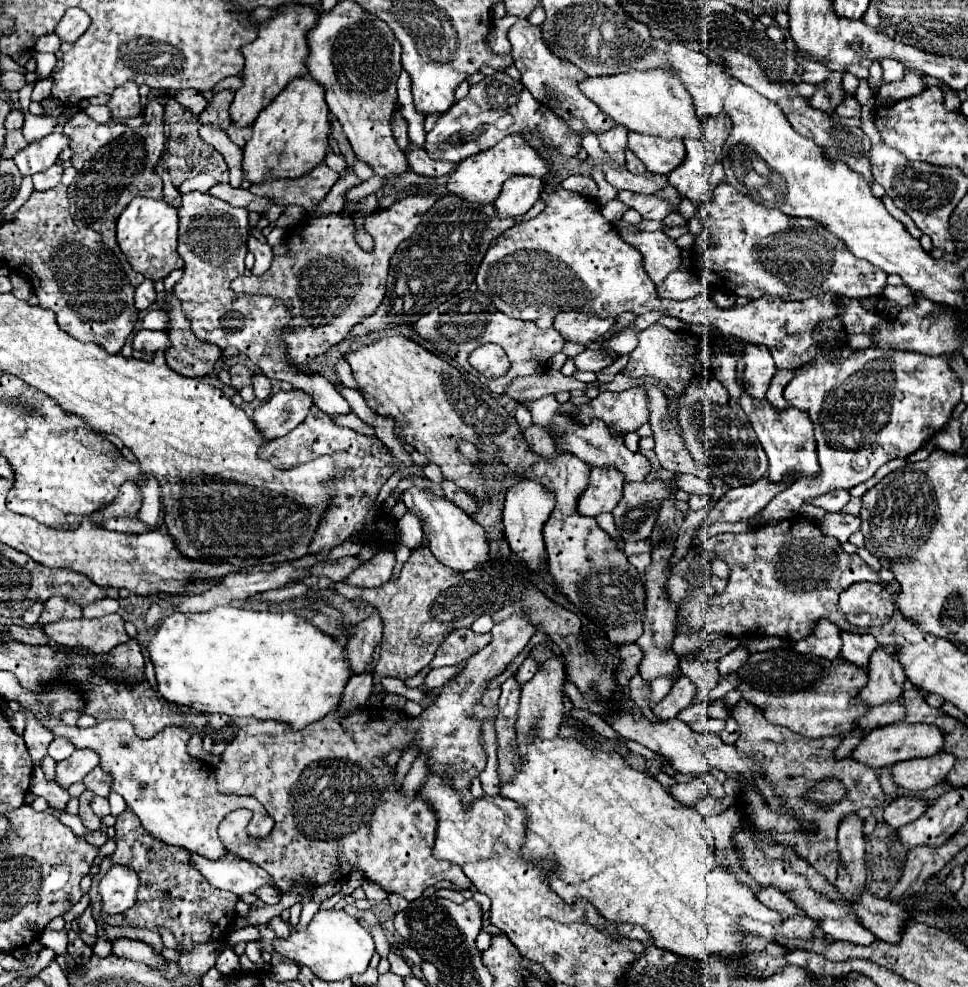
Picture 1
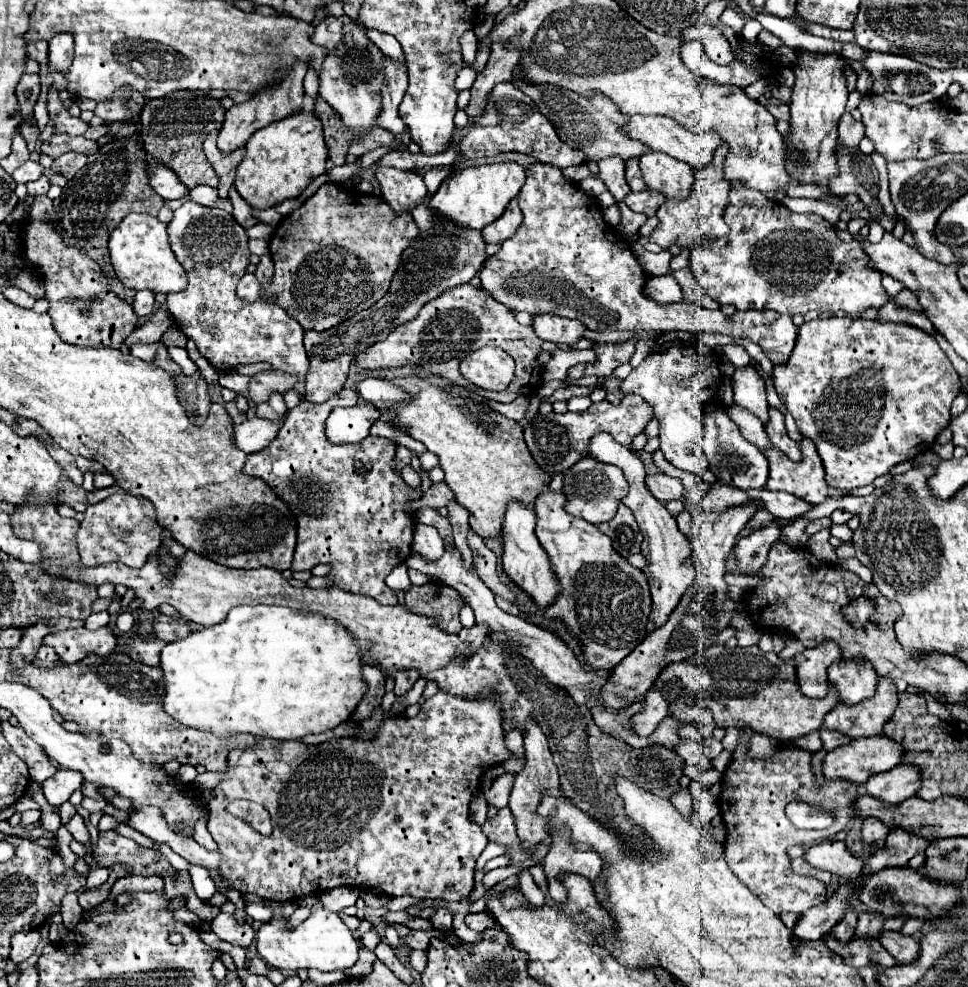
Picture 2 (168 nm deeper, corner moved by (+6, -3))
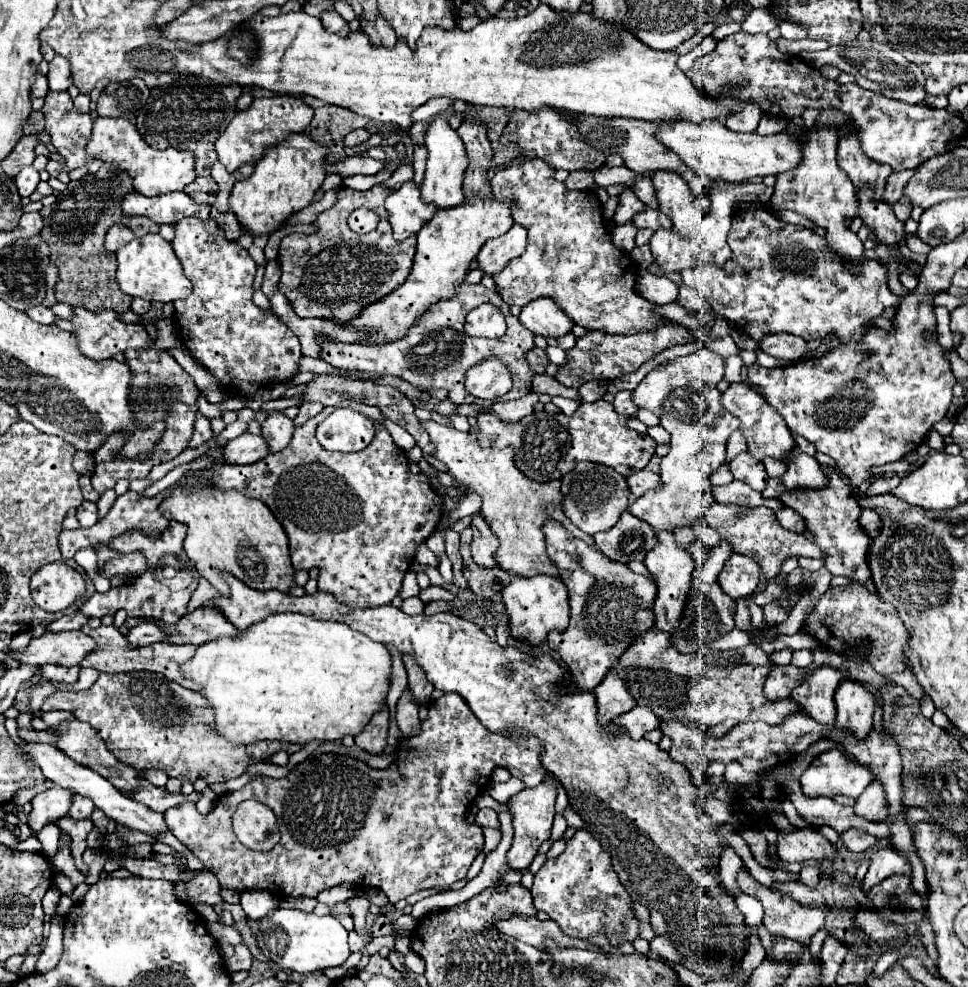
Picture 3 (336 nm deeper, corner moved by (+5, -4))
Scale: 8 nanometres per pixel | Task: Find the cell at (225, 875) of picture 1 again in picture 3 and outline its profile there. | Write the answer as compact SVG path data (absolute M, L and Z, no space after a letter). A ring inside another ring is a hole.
M28 744L28 746L22 746L22 750L26 750L26 754L32 756L32 758L38 762L38 766L42 768L42 772L44 772L44 776L46 776L48 780L52 780L54 784L58 784L58 786L62 786L62 788L70 788L74 794L88 796L88 798L96 804L96 808L100 808L100 810L102 810L108 818L112 818L114 822L118 822L118 824L122 824L122 826L126 826L126 828L130 828L130 830L140 830L140 832L148 834L148 836L152 836L152 838L156 838L156 840L158 840L158 836L160 836L162 832L168 830L168 828L166 828L166 822L164 822L164 814L154 812L154 810L146 808L144 804L138 804L138 802L132 800L132 798L126 798L124 794L120 794L120 792L110 784L110 780L106 780L104 776L100 776L100 774L94 772L92 768L80 766L80 764L76 764L74 760L66 758L64 752L58 750L56 746L48 746L48 744Z

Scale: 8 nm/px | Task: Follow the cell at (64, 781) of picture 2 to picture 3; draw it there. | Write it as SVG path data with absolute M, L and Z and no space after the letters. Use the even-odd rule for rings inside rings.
M50 788L42 794L38 794L32 800L32 812L28 814L28 826L36 832L44 828L50 820L62 818L70 810L72 792L68 788Z

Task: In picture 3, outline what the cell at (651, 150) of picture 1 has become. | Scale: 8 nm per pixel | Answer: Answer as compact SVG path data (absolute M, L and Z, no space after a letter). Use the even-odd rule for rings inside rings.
M668 170L652 172L652 184L656 190L658 208L672 218L674 228L680 230L682 236L690 236L698 222L690 186L682 180L682 176Z

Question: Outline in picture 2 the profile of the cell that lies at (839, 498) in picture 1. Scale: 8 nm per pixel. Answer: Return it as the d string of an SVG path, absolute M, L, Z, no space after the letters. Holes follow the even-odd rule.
M749 489L747 491L749 499L757 501L763 509L767 509L769 513L773 513L775 517L781 519L791 519L791 517L799 517L805 515L811 507L807 503L801 503L801 499L797 499L795 495L789 495L785 491L769 491L769 489Z

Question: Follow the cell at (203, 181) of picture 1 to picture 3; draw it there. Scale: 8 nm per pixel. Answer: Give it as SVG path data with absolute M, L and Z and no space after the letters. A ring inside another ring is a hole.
M96 118L92 138L86 146L88 158L112 162L118 170L126 170L134 180L134 190L144 196L160 196L174 190L184 190L194 180L194 154L178 148L156 150L148 146L138 134L136 126L122 118Z

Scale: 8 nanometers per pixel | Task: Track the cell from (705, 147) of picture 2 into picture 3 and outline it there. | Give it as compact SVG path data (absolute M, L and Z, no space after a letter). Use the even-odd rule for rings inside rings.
M706 120L702 124L690 124L690 122L660 122L656 140L664 144L668 150L680 156L680 160L694 170L698 176L716 180L724 178L730 182L750 180L754 176L768 176L768 174L782 174L792 170L802 156L800 154L800 142L790 140L790 136L774 134L774 136L760 136L760 134L740 134L728 130L722 122Z

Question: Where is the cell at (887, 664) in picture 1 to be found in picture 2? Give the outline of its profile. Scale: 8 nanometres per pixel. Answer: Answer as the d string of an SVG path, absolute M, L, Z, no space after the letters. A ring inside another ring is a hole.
M879 679L877 695L869 703L859 703L857 707L847 707L841 711L829 711L823 727L829 731L839 731L851 739L881 735L883 725L893 717L897 709L897 689L887 679Z

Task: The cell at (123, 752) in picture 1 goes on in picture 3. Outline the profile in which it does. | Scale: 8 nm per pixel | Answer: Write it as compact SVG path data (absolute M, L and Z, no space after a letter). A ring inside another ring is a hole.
M244 800L238 804L232 824L238 840L250 850L272 850L280 840L276 816L262 802Z

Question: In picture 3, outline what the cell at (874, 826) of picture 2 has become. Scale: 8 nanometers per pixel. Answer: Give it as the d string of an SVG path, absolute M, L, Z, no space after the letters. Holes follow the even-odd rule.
M856 828L846 830L840 838L844 840L846 848L852 850L852 852L864 852L864 850L868 850L868 848L872 848L872 846L876 844L876 838L874 838L874 836L864 834L864 832L856 830Z

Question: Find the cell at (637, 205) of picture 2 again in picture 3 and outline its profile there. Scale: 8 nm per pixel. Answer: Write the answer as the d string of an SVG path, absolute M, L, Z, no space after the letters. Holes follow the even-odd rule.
M646 208L642 212L638 212L634 216L634 224L638 228L650 228L650 230L658 230L658 228L670 228L672 226L672 220L660 212L660 210L652 210L652 208Z

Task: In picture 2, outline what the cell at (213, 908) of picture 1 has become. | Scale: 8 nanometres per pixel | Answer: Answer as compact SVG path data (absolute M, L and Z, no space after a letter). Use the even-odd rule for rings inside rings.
M99 831L99 843L93 853L93 859L103 867L109 867L113 863L125 863L131 867L133 875L143 877L149 875L165 877L175 873L175 869L163 855L145 849L137 845L133 839L127 839L115 831Z

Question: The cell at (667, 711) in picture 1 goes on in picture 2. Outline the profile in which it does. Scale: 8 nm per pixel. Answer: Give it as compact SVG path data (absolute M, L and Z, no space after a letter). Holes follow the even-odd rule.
M649 691L645 695L643 711L635 713L631 721L633 721L633 729L637 735L649 737L665 717L667 717L667 701L663 699L659 691Z

